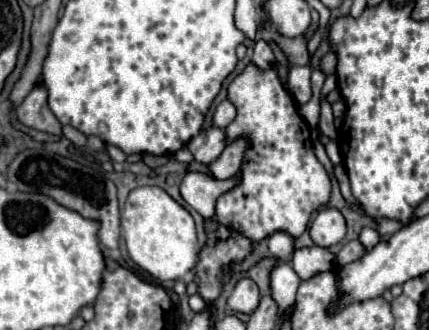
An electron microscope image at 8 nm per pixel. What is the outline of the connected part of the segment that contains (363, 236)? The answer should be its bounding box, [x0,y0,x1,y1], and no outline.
[360,229,380,251]

